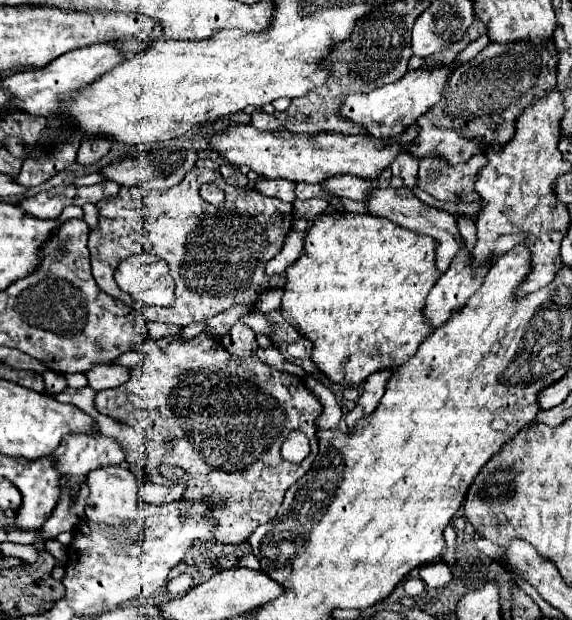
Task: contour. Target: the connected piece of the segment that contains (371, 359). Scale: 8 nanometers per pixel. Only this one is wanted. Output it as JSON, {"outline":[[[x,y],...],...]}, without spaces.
{"outline":[[[330,212],[330,214],[320,214],[320,218],[314,220],[314,224],[310,226],[306,240],[304,240],[304,254],[302,258],[286,268],[286,276],[288,282],[284,286],[284,294],[282,294],[282,316],[284,320],[288,320],[302,338],[312,342],[312,362],[316,364],[316,368],[330,380],[330,382],[338,382],[338,384],[346,384],[346,386],[360,386],[372,372],[382,370],[382,368],[396,368],[400,364],[404,364],[410,356],[414,356],[414,352],[418,350],[418,346],[424,342],[424,338],[432,332],[430,324],[426,324],[424,318],[424,300],[426,300],[426,292],[430,292],[430,288],[436,284],[436,280],[440,278],[436,266],[434,266],[434,250],[436,250],[436,242],[430,236],[422,236],[416,232],[410,232],[406,228],[396,226],[394,222],[380,218],[380,216],[372,216],[372,214],[338,214],[338,212]]]}

